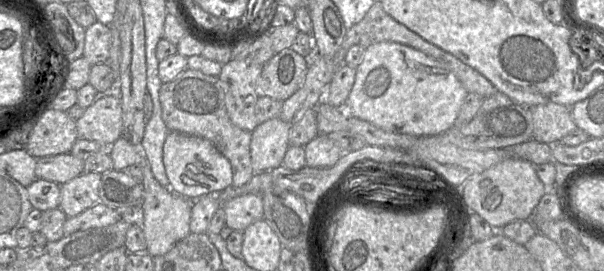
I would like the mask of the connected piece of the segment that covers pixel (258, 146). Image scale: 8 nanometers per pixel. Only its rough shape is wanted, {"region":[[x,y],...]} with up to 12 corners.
{"region":[[275,117],[251,132],[254,174],[283,165],[292,124]]}

